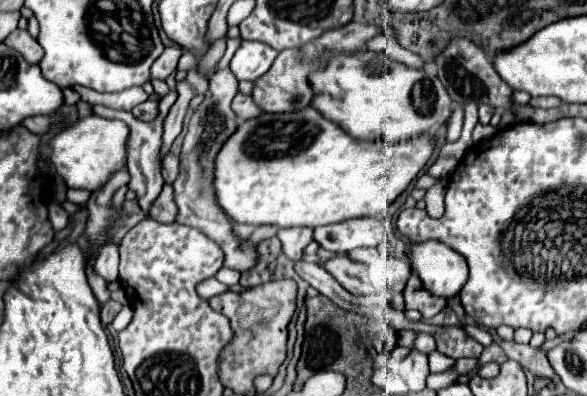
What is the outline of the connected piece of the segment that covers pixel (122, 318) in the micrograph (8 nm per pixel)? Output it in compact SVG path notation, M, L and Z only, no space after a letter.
M122 306L122 310L116 314L116 318L114 318L114 322L112 322L114 330L122 330L122 326L128 326L130 318L132 318L132 310L130 310L130 306Z

